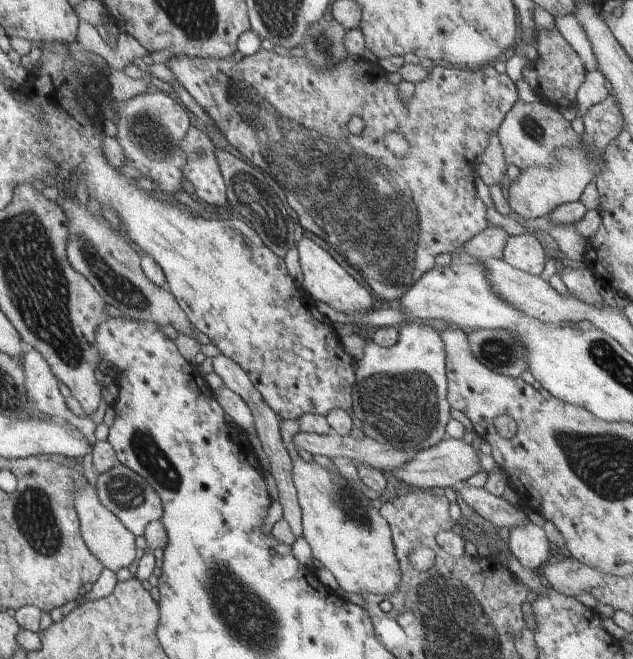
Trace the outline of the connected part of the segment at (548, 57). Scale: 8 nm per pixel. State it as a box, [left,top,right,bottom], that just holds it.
[523,27,586,111]

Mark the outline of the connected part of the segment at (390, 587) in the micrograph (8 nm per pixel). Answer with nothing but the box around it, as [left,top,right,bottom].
[293,457,403,596]

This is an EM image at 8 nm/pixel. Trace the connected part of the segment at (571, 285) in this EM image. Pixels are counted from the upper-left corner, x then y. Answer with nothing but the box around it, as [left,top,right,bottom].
[560,267,604,308]

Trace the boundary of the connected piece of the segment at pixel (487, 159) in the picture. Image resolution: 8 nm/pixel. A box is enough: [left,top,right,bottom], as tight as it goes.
[478,133,507,188]

